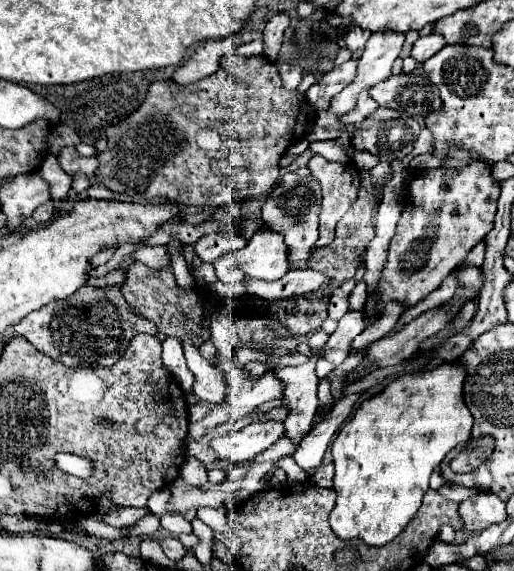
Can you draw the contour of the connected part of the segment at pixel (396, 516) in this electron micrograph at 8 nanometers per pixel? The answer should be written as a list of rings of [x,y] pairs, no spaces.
[[[444,363],[434,371],[404,375],[356,407],[332,443],[338,497],[328,523],[338,539],[362,539],[370,547],[382,547],[414,519],[432,471],[456,445],[470,439],[472,415],[462,397],[464,377],[464,367]]]

